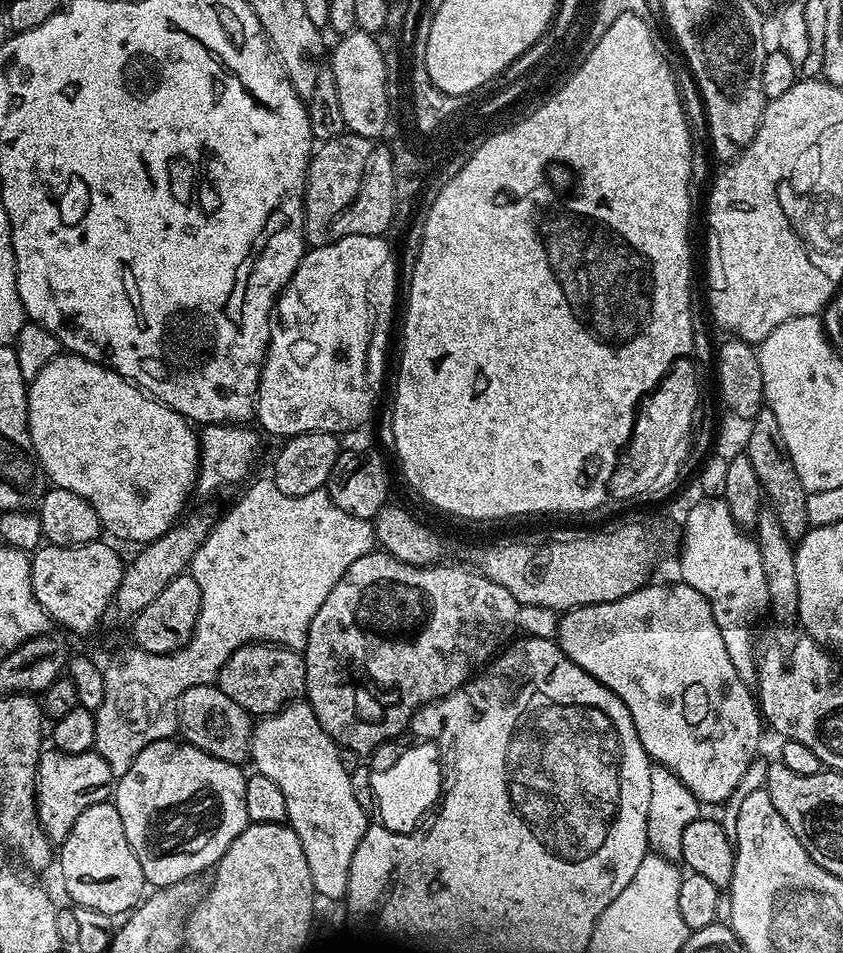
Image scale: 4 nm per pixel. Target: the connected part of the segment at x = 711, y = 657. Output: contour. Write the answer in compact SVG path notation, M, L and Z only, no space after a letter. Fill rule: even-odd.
M649 582L643 588L626 594L626 598L618 598L614 602L602 602L601 604L581 604L575 608L569 608L559 617L558 643L560 649L567 654L572 661L582 670L586 670L598 682L602 682L611 692L618 694L622 702L630 710L634 718L634 726L638 730L638 738L646 750L649 760L657 765L671 770L682 783L696 795L701 805L720 804L732 796L732 791L744 780L748 767L756 760L756 751L760 748L760 722L762 724L762 711L753 689L739 676L731 660L726 642L723 641L723 630L715 622L715 616L711 610L711 604L698 590L692 589L688 584L675 582L676 584L655 584Z

